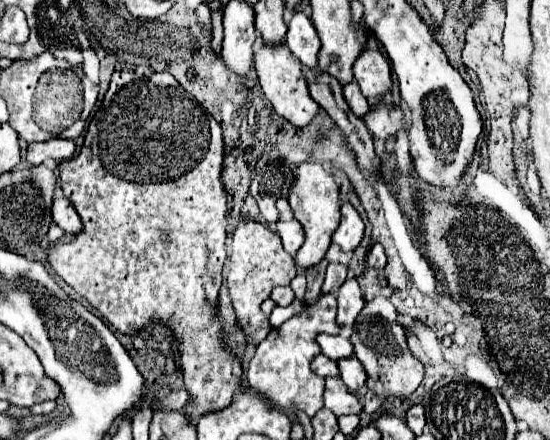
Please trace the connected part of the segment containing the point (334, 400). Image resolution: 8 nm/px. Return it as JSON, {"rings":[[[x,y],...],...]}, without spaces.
{"rings":[[[328,377],[326,379],[326,391],[324,391],[324,407],[330,409],[336,417],[342,415],[350,415],[350,413],[360,413],[362,405],[356,399],[356,395],[352,395],[346,385],[342,385],[340,379]]]}

